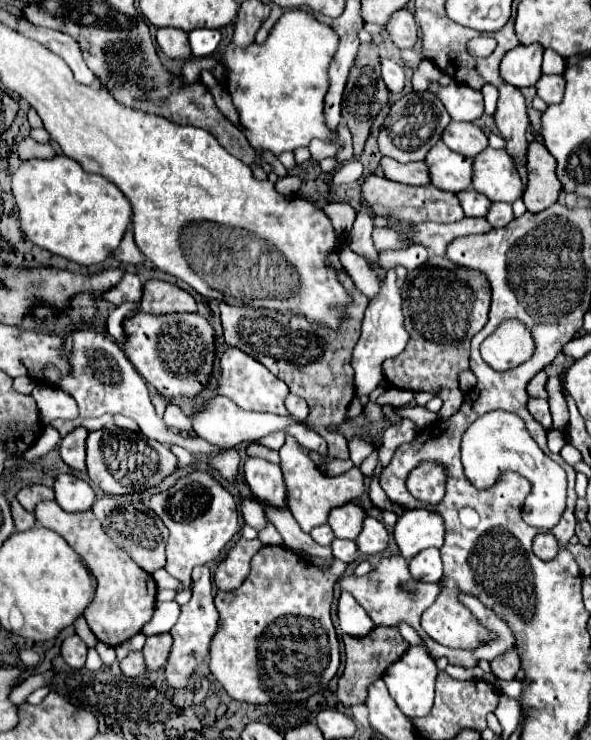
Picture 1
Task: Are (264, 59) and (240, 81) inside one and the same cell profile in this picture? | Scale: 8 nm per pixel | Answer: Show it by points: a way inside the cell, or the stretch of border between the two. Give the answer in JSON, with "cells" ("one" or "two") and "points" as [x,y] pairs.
{"cells":"one","points":[[256,73]]}

